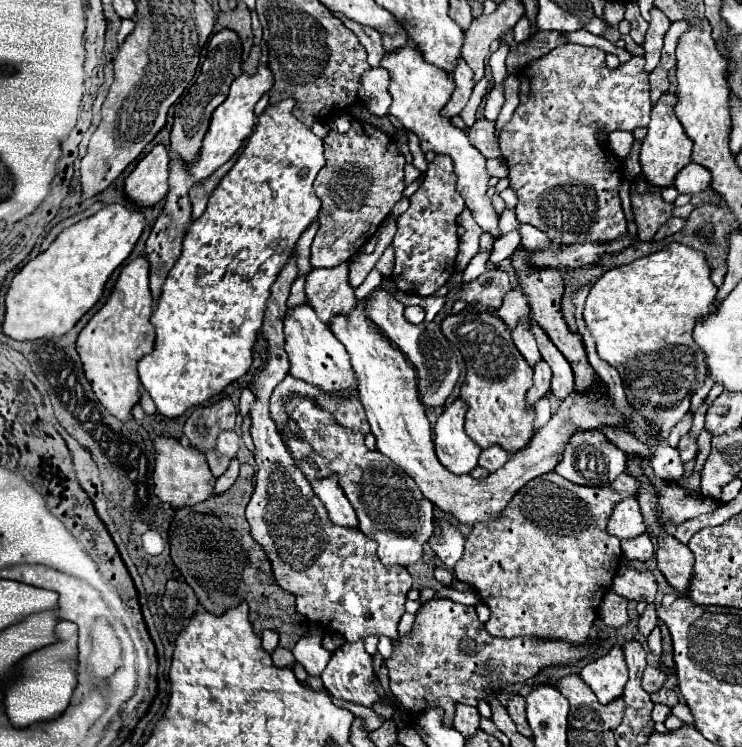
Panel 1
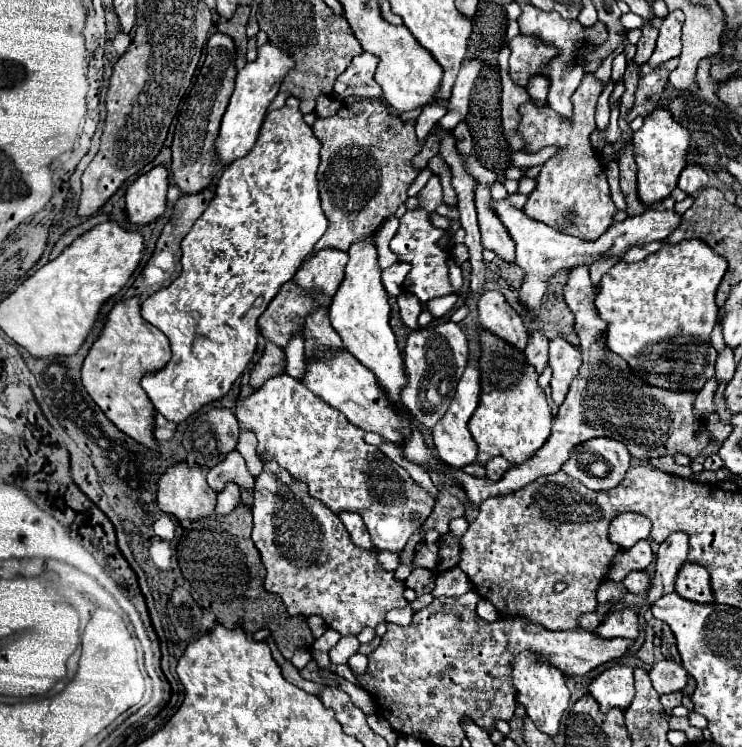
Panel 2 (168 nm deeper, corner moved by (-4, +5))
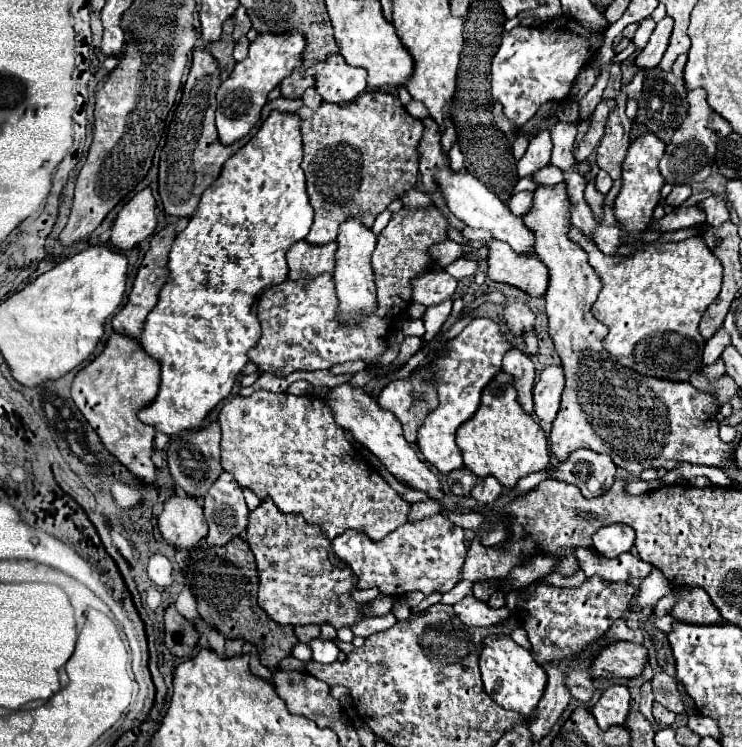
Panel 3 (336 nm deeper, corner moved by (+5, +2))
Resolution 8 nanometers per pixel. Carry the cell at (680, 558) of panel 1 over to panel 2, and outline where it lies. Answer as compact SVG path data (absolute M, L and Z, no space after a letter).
M686 561L682 571L676 575L676 593L684 599L692 599L696 603L712 603L712 589L710 589L710 575L702 565L694 565Z

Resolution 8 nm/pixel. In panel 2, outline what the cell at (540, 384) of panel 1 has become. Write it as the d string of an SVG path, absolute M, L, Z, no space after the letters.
M532 331L532 335L528 337L524 355L526 355L528 363L532 363L536 367L536 371L542 373L544 367L548 365L548 339L542 333Z

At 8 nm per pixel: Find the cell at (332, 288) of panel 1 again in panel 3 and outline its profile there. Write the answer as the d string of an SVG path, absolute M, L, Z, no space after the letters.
M305 240L295 242L287 252L289 278L315 278L323 272L333 272L335 252L337 242L329 242L325 246L309 246Z

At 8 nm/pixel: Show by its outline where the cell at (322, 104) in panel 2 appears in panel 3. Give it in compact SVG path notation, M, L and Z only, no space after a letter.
M307 88L307 90L303 92L301 100L303 100L303 104L309 106L309 108L319 108L319 104L321 104L321 96L317 94L315 88Z

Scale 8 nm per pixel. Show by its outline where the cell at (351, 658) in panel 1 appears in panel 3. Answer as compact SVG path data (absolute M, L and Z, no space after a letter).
M313 638L313 640L309 640L309 646L311 646L311 652L313 652L313 660L323 662L323 664L329 664L329 662L337 660L339 648L331 640Z

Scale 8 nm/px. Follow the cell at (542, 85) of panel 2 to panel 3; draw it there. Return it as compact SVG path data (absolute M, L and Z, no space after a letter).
M547 130L539 132L531 142L529 142L529 148L525 152L525 156L517 162L517 172L519 176L529 176L541 168L545 168L551 160L551 136Z

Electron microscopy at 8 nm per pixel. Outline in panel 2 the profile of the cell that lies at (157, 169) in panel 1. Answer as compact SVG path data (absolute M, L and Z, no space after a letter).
M156 165L148 173L132 181L126 189L128 219L136 225L144 225L158 219L166 209L166 187L168 169L164 165Z

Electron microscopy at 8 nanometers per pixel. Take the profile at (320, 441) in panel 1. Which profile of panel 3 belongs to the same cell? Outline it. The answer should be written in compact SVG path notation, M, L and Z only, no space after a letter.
M259 390L253 396L235 396L219 412L221 426L221 466L233 474L241 488L249 488L259 500L273 500L283 514L303 516L307 524L317 524L329 540L345 530L359 530L371 540L381 540L407 522L409 504L365 462L361 462L345 438L345 432L333 422L333 412L321 398L273 394Z

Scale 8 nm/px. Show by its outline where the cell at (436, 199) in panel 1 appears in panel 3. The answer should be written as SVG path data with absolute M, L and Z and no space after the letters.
M427 272L413 280L413 302L423 306L435 306L453 296L457 280L451 280L447 272Z

